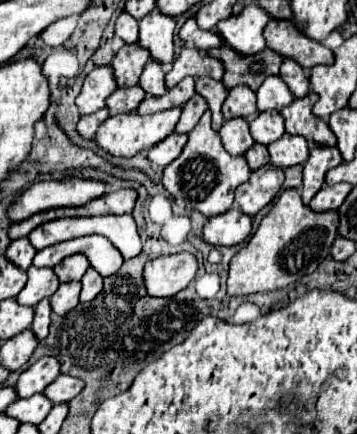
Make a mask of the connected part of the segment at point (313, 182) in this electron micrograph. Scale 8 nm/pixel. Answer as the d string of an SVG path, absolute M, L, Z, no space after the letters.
M315 147L303 167L303 203L307 205L313 195L323 187L325 173L341 165L341 155L337 147Z

